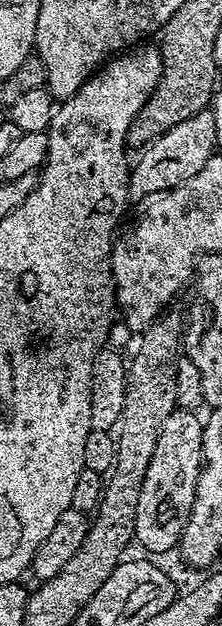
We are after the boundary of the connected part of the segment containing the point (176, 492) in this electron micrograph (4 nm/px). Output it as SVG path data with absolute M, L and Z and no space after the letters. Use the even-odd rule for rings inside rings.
M175 409L158 428L156 445L148 471L144 471L144 483L140 487L140 499L136 503L133 540L146 548L147 554L177 549L182 540L182 529L194 502L194 488L198 482L198 470L202 459L203 418L193 409Z

